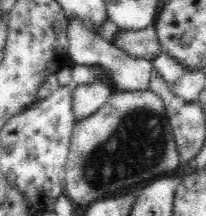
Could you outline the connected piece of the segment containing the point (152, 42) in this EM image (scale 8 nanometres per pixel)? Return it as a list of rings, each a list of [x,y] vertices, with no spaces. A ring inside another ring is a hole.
[[[154,24],[141,30],[119,29],[112,43],[131,56],[149,60],[163,51]]]

